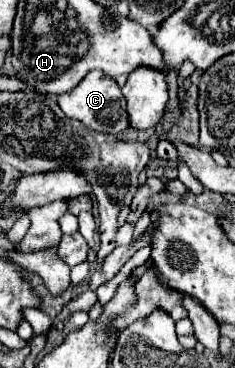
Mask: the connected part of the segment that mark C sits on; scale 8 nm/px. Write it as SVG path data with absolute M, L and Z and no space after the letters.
M98 71L88 73L70 93L60 93L56 101L66 117L78 119L88 129L112 133L112 131L124 131L128 127L126 125L126 105L124 105L126 101L122 101L120 87L116 85L114 79L106 77L104 73L98 73Z

